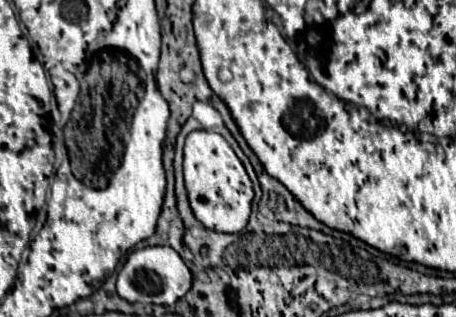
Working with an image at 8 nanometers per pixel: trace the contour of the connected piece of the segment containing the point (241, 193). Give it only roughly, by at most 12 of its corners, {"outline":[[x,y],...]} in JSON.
{"outline":[[192,131],[184,185],[194,217],[240,233],[254,199],[226,139]]}

